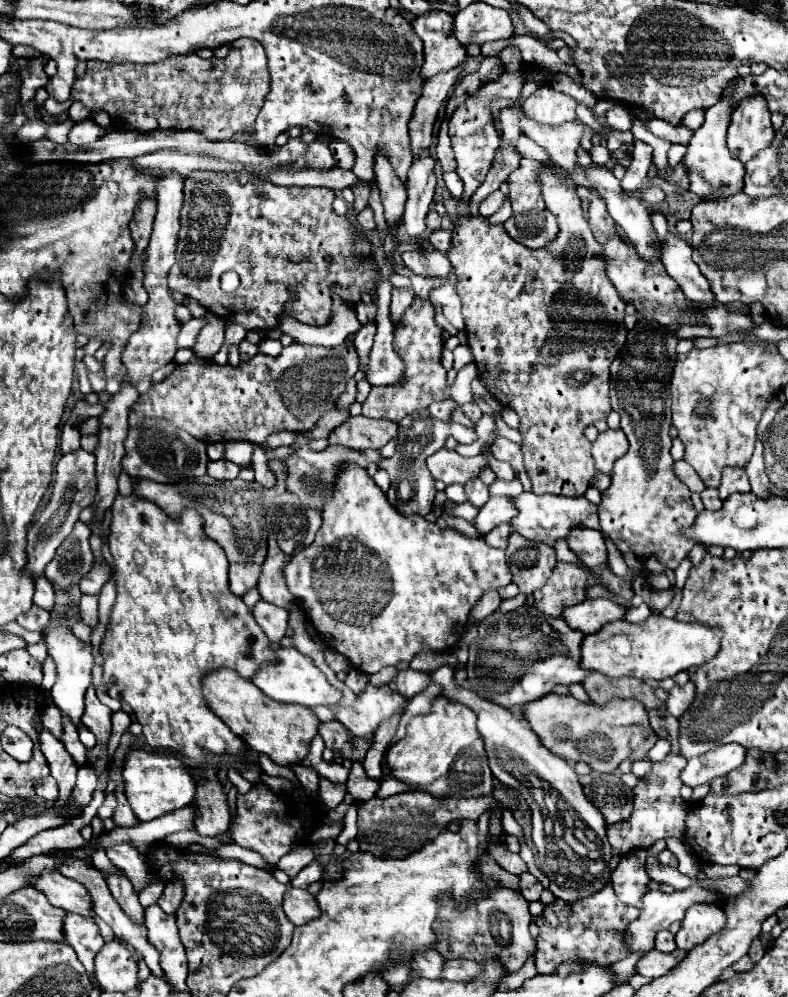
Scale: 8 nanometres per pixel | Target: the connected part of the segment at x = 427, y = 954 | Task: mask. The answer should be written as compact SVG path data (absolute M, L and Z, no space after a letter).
M421 951L421 955L413 957L413 971L425 979L441 979L445 959L437 951Z

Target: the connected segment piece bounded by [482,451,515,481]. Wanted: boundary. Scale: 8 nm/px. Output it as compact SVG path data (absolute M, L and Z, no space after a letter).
M483 451L482 454L488 460L497 478L509 481L515 478L514 471L509 463L497 460L491 452Z

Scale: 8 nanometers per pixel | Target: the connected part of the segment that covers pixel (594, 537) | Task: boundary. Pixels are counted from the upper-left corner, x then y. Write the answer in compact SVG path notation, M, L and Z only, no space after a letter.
M573 529L567 535L569 547L577 553L581 563L589 569L603 567L607 563L607 549L603 543L603 535L593 529Z

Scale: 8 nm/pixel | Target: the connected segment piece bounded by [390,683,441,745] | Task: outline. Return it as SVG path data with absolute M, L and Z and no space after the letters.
M429 683L429 687L427 687L425 691L421 691L421 693L415 695L413 699L409 699L409 705L407 705L407 709L403 711L403 717L401 717L401 721L399 721L397 733L395 733L390 745L405 737L405 727L407 727L407 723L409 723L415 715L425 715L425 713L431 711L431 703L433 703L435 697L439 697L439 695L441 695L441 687L439 687L437 683Z

